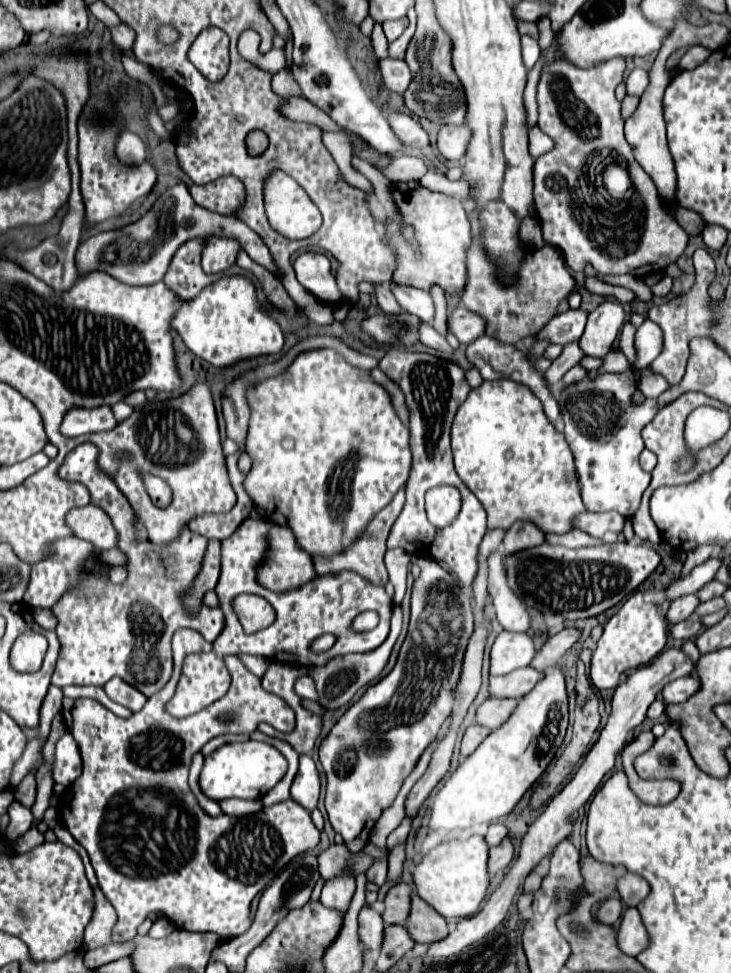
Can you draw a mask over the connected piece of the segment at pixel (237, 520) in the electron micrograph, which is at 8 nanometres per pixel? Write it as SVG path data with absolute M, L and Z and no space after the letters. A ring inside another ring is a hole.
M235 492L237 494L237 504L225 512L225 514L205 514L195 518L189 524L189 530L193 534L205 536L205 538L215 538L215 540L225 540L229 538L239 524L249 516L251 508L253 508L253 500L247 492Z

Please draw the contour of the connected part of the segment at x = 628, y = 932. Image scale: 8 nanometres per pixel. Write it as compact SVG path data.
M627 908L623 912L623 922L617 934L617 944L627 956L637 956L639 952L647 948L649 938L647 938L647 930L643 926L643 920L637 908Z

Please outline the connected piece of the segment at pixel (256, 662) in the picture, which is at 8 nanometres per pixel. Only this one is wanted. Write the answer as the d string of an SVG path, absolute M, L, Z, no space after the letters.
M239 654L237 658L245 664L245 668L247 668L251 674L255 674L255 676L259 676L259 678L265 674L265 670L267 670L267 666L269 666L269 660L267 660L267 658L263 658L263 656Z

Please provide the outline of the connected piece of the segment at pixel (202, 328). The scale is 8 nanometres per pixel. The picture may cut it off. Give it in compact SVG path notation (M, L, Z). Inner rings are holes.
M223 276L201 290L193 300L183 302L173 318L173 328L197 356L213 366L229 366L243 358L261 354L279 354L283 348L283 332L271 318L267 308L257 302L255 286L245 276Z

